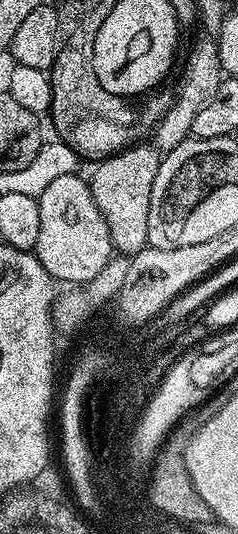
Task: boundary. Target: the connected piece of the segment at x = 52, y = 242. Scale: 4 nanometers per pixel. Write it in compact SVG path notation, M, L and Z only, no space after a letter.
M74 173L51 181L37 199L39 205L39 241L35 248L37 260L52 278L89 284L115 255L107 221L95 205L88 182Z

